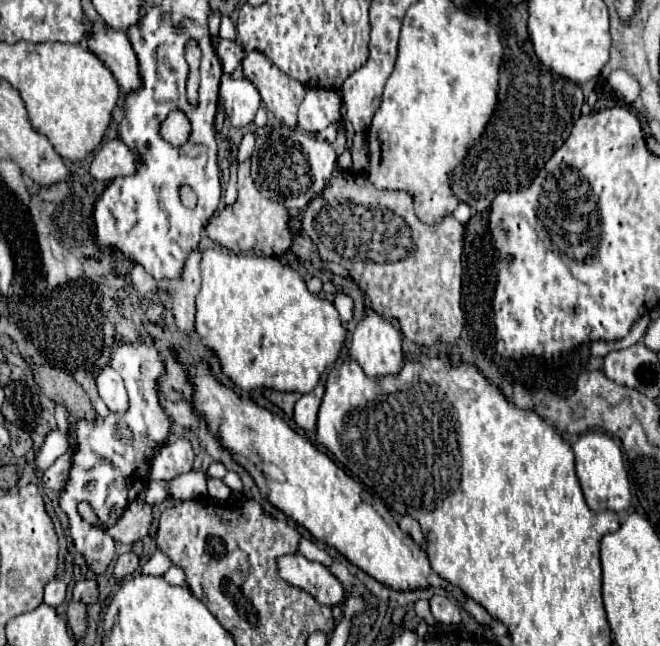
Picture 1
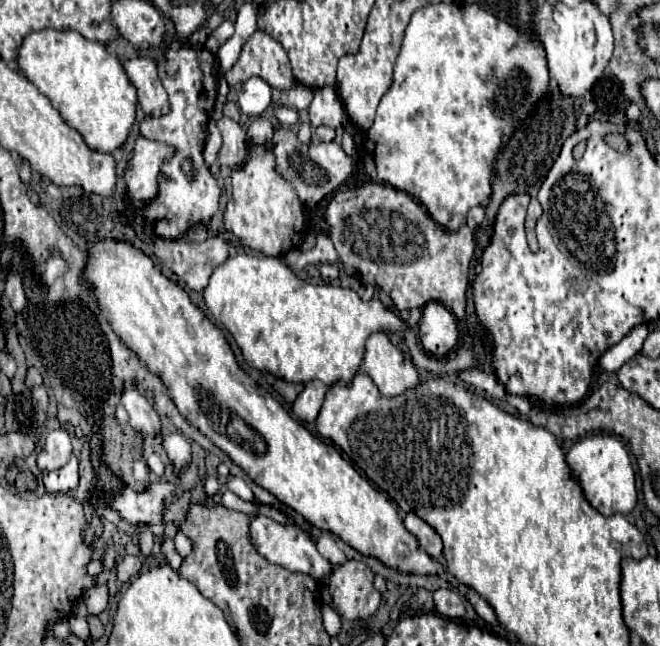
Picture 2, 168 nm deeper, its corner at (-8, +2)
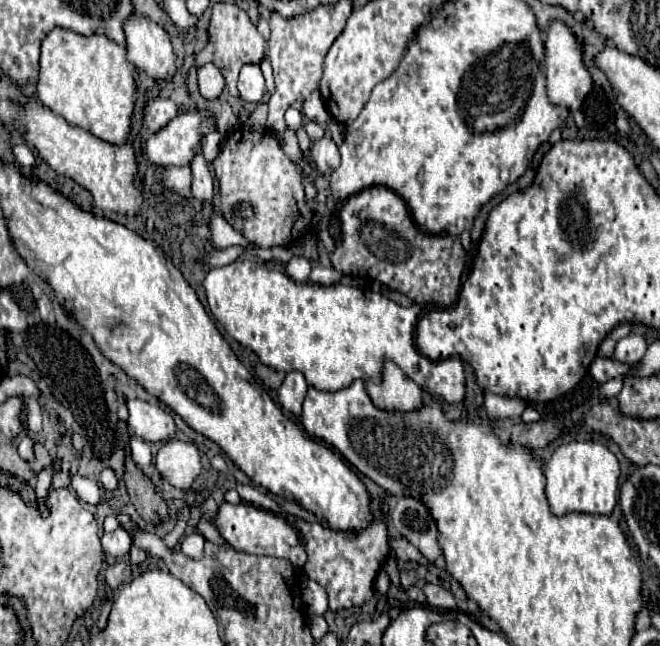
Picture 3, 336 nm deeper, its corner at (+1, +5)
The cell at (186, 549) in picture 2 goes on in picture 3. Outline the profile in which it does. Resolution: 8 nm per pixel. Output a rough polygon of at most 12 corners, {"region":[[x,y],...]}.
{"region":[[200,534],[186,536],[182,552],[194,560],[204,554],[204,538]]}

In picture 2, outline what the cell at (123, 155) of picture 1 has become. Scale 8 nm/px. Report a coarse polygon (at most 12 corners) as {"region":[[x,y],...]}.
{"region":[[135,139],[123,171],[135,207],[155,195],[171,147]]}

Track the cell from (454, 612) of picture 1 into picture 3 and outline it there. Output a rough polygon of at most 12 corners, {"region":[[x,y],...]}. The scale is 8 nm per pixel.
{"region":[[426,584],[428,604],[440,610],[458,608],[454,594]]}

